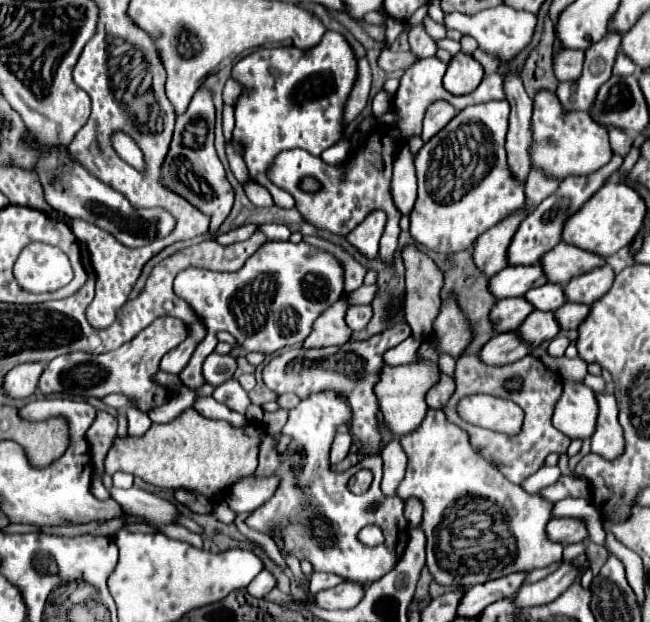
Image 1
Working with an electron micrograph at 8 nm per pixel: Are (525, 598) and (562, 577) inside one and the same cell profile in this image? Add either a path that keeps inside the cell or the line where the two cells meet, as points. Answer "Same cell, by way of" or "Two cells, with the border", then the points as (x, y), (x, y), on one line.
Same cell, by way of (543, 589)

